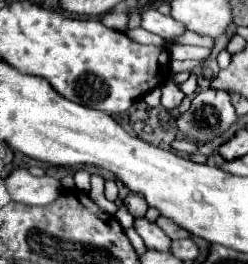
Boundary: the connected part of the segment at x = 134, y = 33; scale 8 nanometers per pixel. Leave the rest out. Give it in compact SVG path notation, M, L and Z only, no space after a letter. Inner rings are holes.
M137 27L137 29L131 29L131 31L129 31L129 37L131 37L133 41L137 41L137 43L147 43L147 45L169 47L165 39L161 39L161 37L157 37L157 35L153 35L153 33L149 33L149 31L141 29L141 27Z

